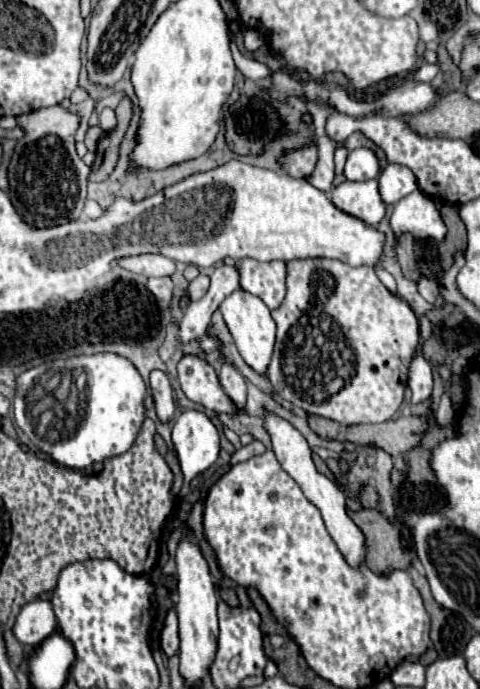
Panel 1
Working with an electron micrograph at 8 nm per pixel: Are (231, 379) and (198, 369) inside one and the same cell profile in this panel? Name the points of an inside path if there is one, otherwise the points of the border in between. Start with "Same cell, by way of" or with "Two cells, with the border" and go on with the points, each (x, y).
Two cells, with the border (219, 375), (220, 383), (222, 384), (224, 391), (228, 394), (229, 400), (232, 400), (233, 404), (236, 404), (237, 408), (240, 408), (242, 411)

